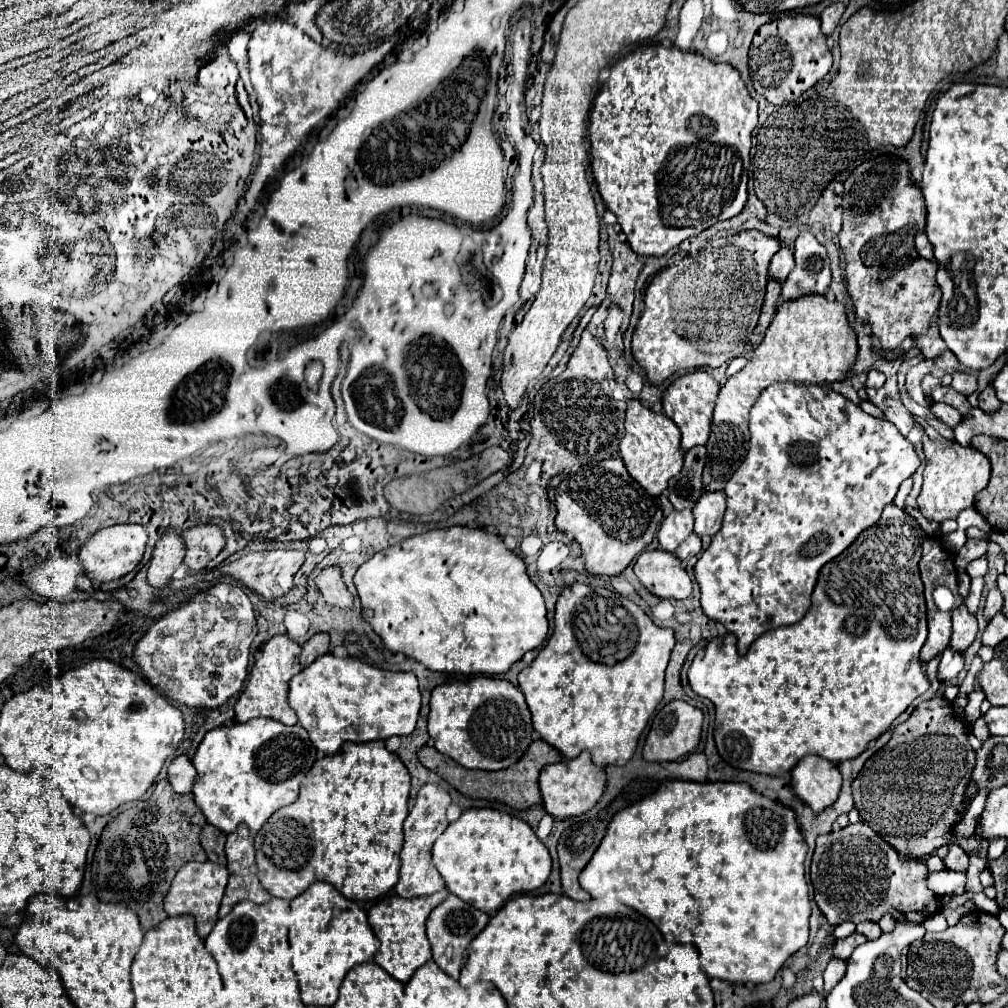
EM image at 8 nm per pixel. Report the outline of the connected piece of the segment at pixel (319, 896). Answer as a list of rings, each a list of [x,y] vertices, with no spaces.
[[[324,881],[310,885],[302,895],[292,899],[290,915],[292,965],[300,981],[302,1003],[332,1007],[338,999],[338,987],[344,975],[354,965],[372,961],[378,951],[378,939],[368,925],[366,913],[354,901],[342,897],[334,885]]]

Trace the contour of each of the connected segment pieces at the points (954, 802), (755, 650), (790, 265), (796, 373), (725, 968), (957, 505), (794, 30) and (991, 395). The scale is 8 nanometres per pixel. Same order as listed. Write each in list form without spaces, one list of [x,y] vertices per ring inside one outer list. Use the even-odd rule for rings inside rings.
[[[946,699],[918,703],[912,715],[892,731],[892,739],[866,761],[852,785],[852,795],[856,809],[860,811],[860,819],[878,831],[878,835],[882,835],[904,861],[922,859],[934,853],[940,845],[952,841],[952,825],[964,807],[964,787],[974,767],[974,749],[966,741],[966,725],[952,713],[954,709]]]
[[[886,505],[882,511],[882,517],[876,525],[868,527],[844,553],[840,553],[836,559],[826,563],[820,569],[820,577],[816,583],[816,589],[812,593],[812,605],[804,619],[800,623],[788,625],[788,627],[778,627],[770,633],[764,633],[758,637],[758,641],[752,643],[746,655],[738,655],[736,651],[736,637],[732,633],[726,633],[724,637],[716,637],[710,641],[704,649],[704,655],[696,655],[690,671],[688,671],[688,683],[694,693],[710,699],[716,707],[716,727],[714,727],[714,741],[720,757],[746,771],[754,773],[764,773],[764,775],[780,775],[784,771],[790,771],[802,757],[806,755],[820,755],[832,763],[840,763],[844,759],[860,755],[870,741],[878,739],[890,725],[892,721],[922,693],[930,689],[930,679],[924,671],[924,665],[920,661],[920,649],[928,637],[928,625],[926,625],[926,603],[924,603],[924,585],[920,581],[920,571],[918,571],[918,561],[922,557],[922,529],[912,519],[910,515],[904,513],[904,509],[898,509],[896,505]]]
[[[782,245],[780,251],[772,257],[770,275],[778,281],[784,281],[792,269],[794,269],[794,253],[788,245]]]
[[[810,293],[810,297],[798,297],[798,301],[786,301],[786,305],[776,307],[776,315],[766,329],[764,341],[756,345],[752,359],[746,363],[744,369],[740,369],[736,375],[732,375],[724,387],[718,393],[714,419],[712,419],[712,433],[706,443],[706,467],[702,473],[702,483],[706,491],[722,491],[730,475],[738,469],[738,465],[744,461],[748,453],[748,413],[754,401],[760,397],[760,393],[772,385],[774,381],[796,381],[796,383],[832,383],[844,379],[844,375],[852,369],[856,359],[856,333],[850,329],[846,321],[844,305],[838,301],[828,301],[824,295],[818,297]]]
[[[674,779],[662,785],[654,795],[614,815],[614,819],[606,829],[606,837],[598,847],[598,853],[594,853],[594,857],[590,859],[590,865],[586,865],[586,869],[582,871],[580,881],[582,881],[582,889],[590,893],[590,899],[600,899],[608,905],[632,907],[644,917],[650,917],[650,921],[658,925],[666,941],[692,943],[698,949],[702,969],[710,979],[716,977],[730,983],[768,983],[780,971],[784,961],[808,943],[808,917],[812,909],[810,909],[810,897],[808,897],[808,883],[804,877],[806,849],[808,847],[798,829],[794,811],[782,803],[776,803],[756,793],[748,783],[710,783],[710,781],[696,783],[696,781]]]
[[[920,417],[914,420],[924,427],[924,455],[926,455],[926,469],[924,469],[924,485],[918,497],[918,507],[928,521],[942,523],[946,519],[956,519],[958,513],[966,507],[974,505],[974,497],[978,491],[986,489],[990,481],[992,465],[990,461],[974,447],[962,447],[956,441],[948,441],[940,437],[927,422]]]
[[[806,13],[782,15],[762,25],[750,45],[750,77],[754,89],[772,105],[798,99],[816,81],[820,81],[832,67],[832,51],[826,35],[820,31],[820,19]]]
[[[986,385],[986,389],[980,393],[980,405],[978,407],[986,409],[986,411],[994,411],[1000,407],[1000,401],[998,401],[992,385]]]

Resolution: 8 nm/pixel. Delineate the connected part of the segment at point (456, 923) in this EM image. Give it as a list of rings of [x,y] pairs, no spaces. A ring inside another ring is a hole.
[[[450,895],[444,903],[440,903],[428,917],[426,921],[426,933],[428,933],[428,941],[432,945],[432,953],[434,953],[434,961],[436,965],[448,973],[450,977],[458,979],[460,975],[460,967],[462,967],[462,959],[464,959],[464,951],[470,945],[470,941],[486,927],[488,923],[488,915],[474,909],[472,905],[464,903],[462,899],[458,899],[456,895]]]

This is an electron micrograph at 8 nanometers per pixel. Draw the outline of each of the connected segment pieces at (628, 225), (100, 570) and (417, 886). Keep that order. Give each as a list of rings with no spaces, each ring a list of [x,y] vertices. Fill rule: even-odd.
[[[646,45],[630,51],[618,63],[614,63],[608,71],[608,77],[600,85],[600,91],[594,99],[590,121],[588,121],[588,139],[590,139],[590,153],[592,153],[592,175],[598,185],[598,191],[606,203],[606,207],[618,217],[622,233],[628,239],[628,245],[638,255],[654,255],[662,257],[672,247],[680,245],[692,235],[712,227],[718,221],[726,221],[738,215],[746,203],[748,191],[748,167],[750,167],[750,141],[752,129],[758,123],[758,103],[750,97],[738,69],[730,63],[714,63],[696,51],[682,51],[678,47],[662,47],[662,45]]]
[[[114,525],[114,527],[106,527],[100,529],[98,533],[94,533],[80,549],[80,563],[86,571],[86,575],[94,581],[94,583],[104,583],[104,581],[116,581],[122,579],[124,575],[128,575],[132,569],[136,569],[136,565],[142,561],[144,549],[146,549],[146,529],[142,525]]]
[[[424,785],[416,797],[416,805],[412,807],[410,815],[404,821],[404,849],[400,853],[402,867],[400,867],[400,879],[396,883],[396,893],[400,897],[420,897],[420,895],[432,895],[438,889],[444,887],[444,881],[438,873],[438,869],[432,865],[430,849],[434,841],[446,831],[448,819],[446,809],[450,805],[450,795],[438,787],[438,785]]]

